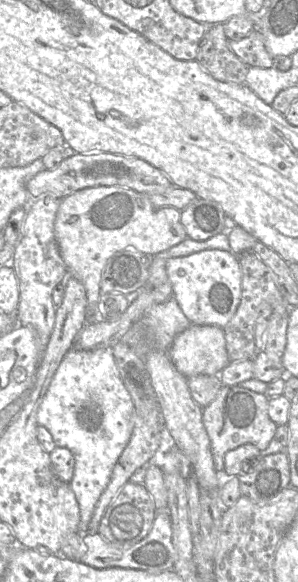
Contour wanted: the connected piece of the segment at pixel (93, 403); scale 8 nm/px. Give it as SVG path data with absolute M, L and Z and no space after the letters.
M71 348L67 352L67 354L63 357L60 365L58 366L51 380L49 388L45 394L45 397L40 404L40 407L37 412L37 422L38 425L44 426L45 428L48 429L57 447L68 448L75 458L74 475L69 485L71 487L71 490L74 492L76 500L79 504L80 508L79 532L82 534L89 532L89 524L92 519L95 507L111 479L111 475L115 464L117 463L119 457L121 456L123 450L125 449L131 438L134 427L134 413L135 413L134 403L120 377L111 348L97 348L89 351Z

